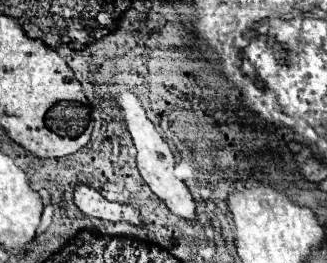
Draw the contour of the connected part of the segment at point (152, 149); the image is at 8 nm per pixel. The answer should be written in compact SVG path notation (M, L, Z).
M121 91L115 95L115 101L117 105L121 107L123 111L123 121L127 125L127 131L133 139L133 145L137 149L137 169L143 177L143 181L151 187L151 191L165 201L165 205L179 217L183 219L195 219L195 203L193 203L193 197L187 189L187 185L181 181L181 179L175 179L173 175L173 163L175 163L175 157L169 149L169 145L163 141L163 137L159 135L159 131L155 129L155 125L149 121L139 97L133 93L133 91Z

